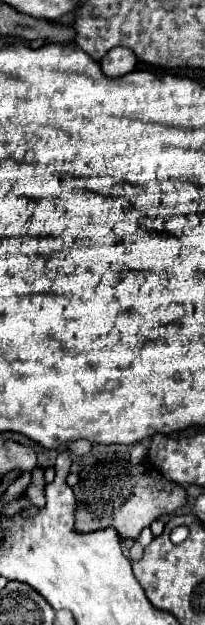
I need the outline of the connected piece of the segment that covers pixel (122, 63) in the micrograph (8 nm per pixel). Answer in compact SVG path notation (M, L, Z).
M114 47L110 49L110 53L106 53L106 57L100 61L104 75L108 77L122 77L130 71L134 71L136 67L136 55L132 49L128 47Z

